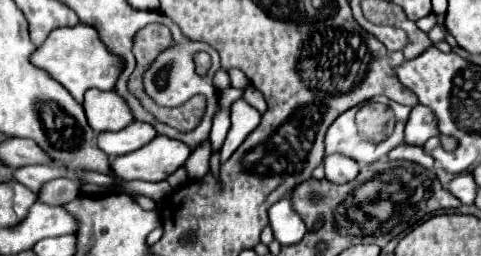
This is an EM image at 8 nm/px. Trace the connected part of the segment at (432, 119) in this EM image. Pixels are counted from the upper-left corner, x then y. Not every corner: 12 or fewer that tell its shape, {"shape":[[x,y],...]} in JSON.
{"shape":[[414,106],[406,144],[424,146],[438,136],[438,118],[428,106]]}

